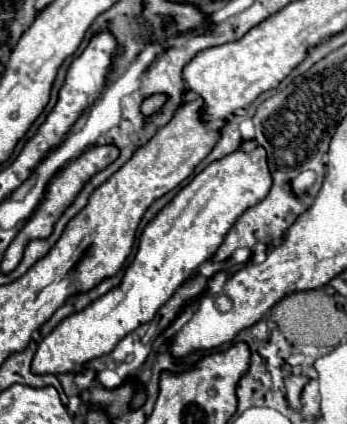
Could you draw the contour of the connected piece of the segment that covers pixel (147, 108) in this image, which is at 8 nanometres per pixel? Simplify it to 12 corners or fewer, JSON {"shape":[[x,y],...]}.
{"shape":[[151,95],[143,101],[141,111],[153,115],[161,111],[165,95]]}

